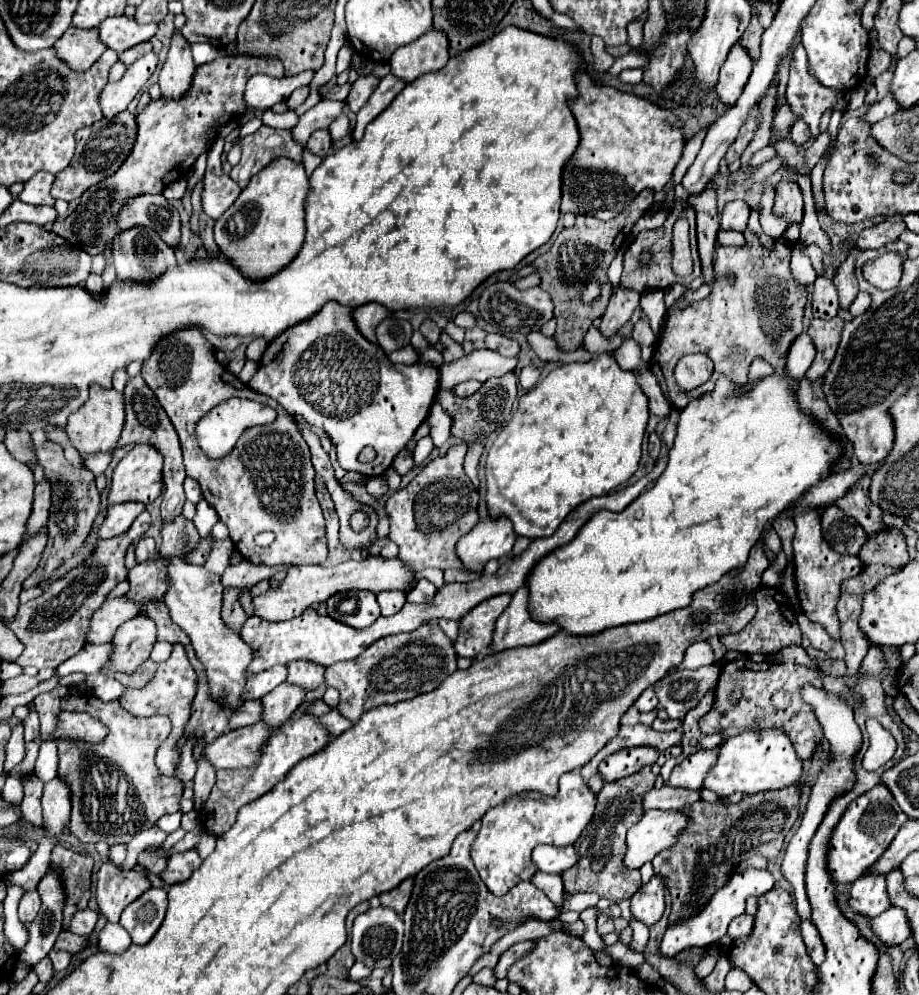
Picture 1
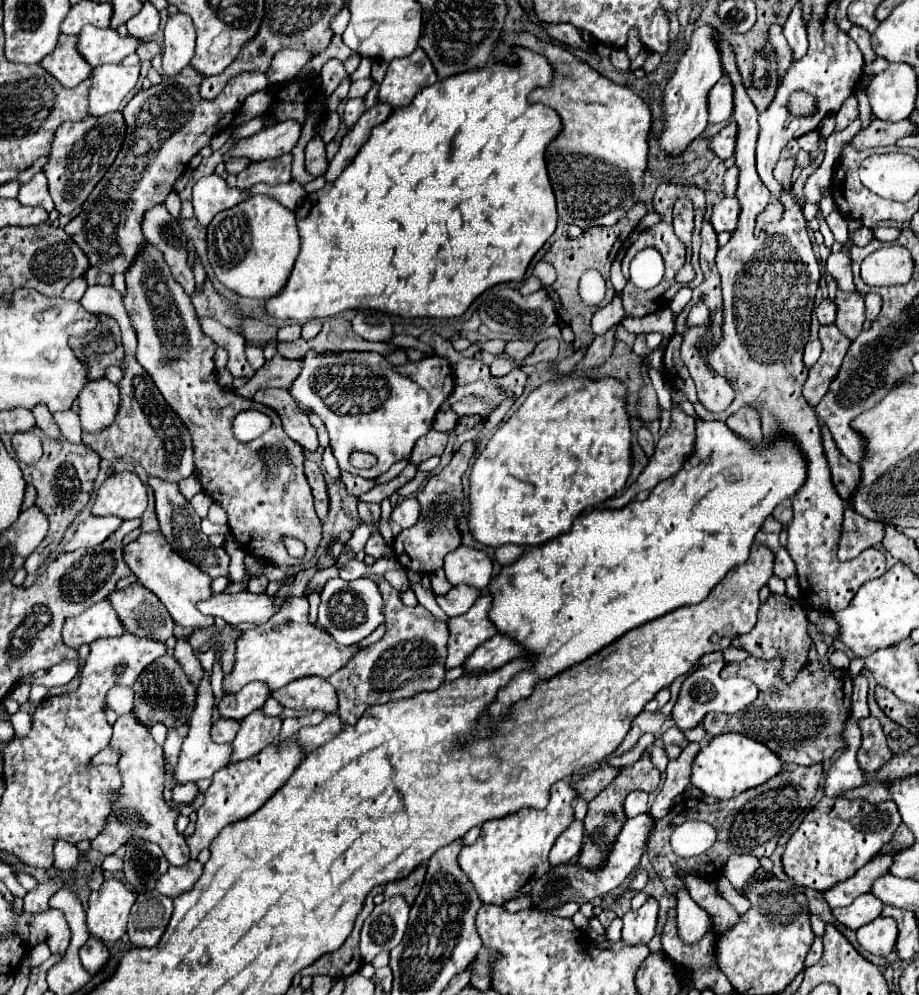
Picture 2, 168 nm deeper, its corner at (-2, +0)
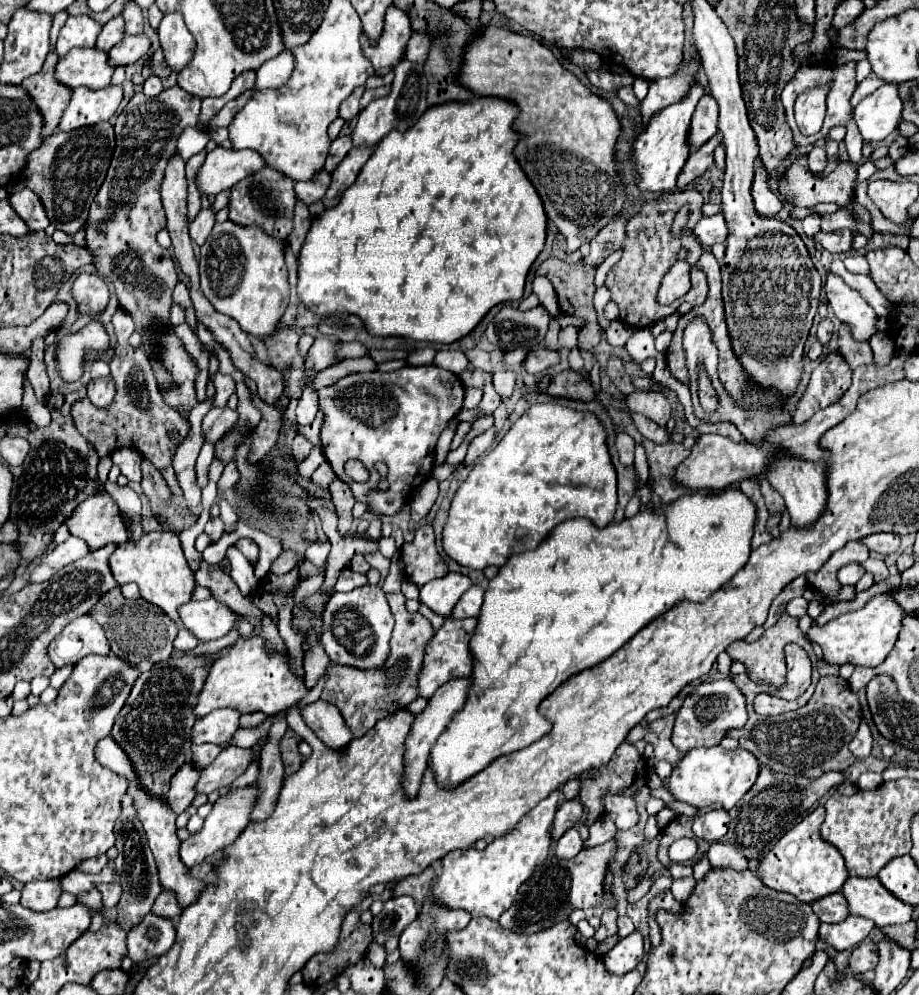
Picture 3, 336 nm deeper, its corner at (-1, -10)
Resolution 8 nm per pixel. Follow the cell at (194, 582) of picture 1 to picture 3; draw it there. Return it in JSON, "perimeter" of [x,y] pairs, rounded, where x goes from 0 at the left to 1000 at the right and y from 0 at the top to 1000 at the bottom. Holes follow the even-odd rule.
{"perimeter":[[[157,535],[150,543],[137,543],[135,547],[128,547],[120,559],[120,573],[131,589],[148,585],[155,601],[176,611],[189,625],[194,625],[194,611],[207,605],[209,591],[213,589],[211,577],[200,561],[196,541],[189,535]]]}

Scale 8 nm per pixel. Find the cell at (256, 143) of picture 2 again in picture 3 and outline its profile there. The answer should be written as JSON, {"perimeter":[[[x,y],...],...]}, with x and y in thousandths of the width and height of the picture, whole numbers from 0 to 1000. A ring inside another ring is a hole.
{"perimeter":[[[237,147],[224,155],[222,165],[213,173],[213,187],[218,195],[235,197],[283,169],[287,169],[287,161],[276,151],[244,151]]]}

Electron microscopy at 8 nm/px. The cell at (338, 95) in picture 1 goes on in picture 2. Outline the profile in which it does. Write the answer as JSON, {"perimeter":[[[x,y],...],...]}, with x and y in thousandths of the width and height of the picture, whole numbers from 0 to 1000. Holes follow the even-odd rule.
{"perimeter":[[[400,78],[383,81],[379,98],[396,97],[402,90],[402,86],[404,86],[404,80]]]}

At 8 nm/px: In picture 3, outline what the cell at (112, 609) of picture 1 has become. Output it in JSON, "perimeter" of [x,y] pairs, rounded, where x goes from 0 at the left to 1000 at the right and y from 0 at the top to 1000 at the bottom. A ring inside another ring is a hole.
{"perimeter":[[[87,619],[76,625],[52,649],[52,661],[61,671],[83,667],[96,657],[120,657],[120,649],[111,629],[96,619]]]}

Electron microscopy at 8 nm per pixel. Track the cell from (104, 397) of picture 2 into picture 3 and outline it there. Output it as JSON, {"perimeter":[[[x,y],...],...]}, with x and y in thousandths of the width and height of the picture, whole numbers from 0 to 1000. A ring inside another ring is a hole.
{"perimeter":[[[122,378],[104,380],[104,382],[96,384],[96,400],[102,408],[109,408],[109,410],[120,408],[124,402],[124,396],[126,396],[126,392],[124,392]]]}

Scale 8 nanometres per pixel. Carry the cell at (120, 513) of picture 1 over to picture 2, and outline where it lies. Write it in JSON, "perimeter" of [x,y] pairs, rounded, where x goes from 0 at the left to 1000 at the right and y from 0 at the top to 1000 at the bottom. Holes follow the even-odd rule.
{"perimeter":[[[99,519],[86,529],[84,537],[71,549],[71,553],[101,551],[101,549],[110,547],[112,543],[116,543],[116,539],[121,539],[121,535],[125,535],[125,531],[129,531],[129,527],[132,527],[129,519]]]}

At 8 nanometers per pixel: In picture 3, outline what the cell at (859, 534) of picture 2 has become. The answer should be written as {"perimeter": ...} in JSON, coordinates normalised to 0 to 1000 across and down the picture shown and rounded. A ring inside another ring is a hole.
{"perimeter":[[[947,537],[945,541],[938,541],[938,545],[945,549],[945,553],[958,561],[971,557],[979,549],[977,537]]]}

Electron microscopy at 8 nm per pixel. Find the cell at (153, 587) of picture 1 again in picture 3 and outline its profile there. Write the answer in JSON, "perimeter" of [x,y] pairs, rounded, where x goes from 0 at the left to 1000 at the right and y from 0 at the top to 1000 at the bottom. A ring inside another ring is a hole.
{"perimeter":[[[126,591],[126,593],[115,595],[115,599],[111,599],[102,607],[102,611],[98,611],[98,619],[104,625],[109,625],[109,629],[113,631],[122,657],[128,661],[135,661],[141,667],[150,667],[155,663],[176,665],[176,663],[185,661],[185,657],[187,657],[187,645],[194,637],[194,627],[185,625],[185,621],[181,621],[181,617],[176,617],[176,613],[172,613],[172,609],[163,609],[157,603],[141,605]]]}

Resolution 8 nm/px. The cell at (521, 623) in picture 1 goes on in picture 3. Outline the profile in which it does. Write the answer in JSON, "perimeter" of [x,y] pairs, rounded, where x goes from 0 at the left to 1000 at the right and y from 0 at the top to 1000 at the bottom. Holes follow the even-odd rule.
{"perimeter":[[[511,681],[490,683],[477,695],[472,695],[466,710],[457,718],[453,718],[453,722],[450,722],[450,726],[446,730],[446,738],[442,740],[442,746],[440,746],[440,786],[437,786],[437,794],[440,794],[440,798],[444,802],[450,802],[455,798],[457,788],[459,788],[459,778],[461,778],[464,768],[466,768],[468,752],[474,746],[474,742],[481,738],[481,734],[485,732],[490,722],[503,712],[509,691],[511,691]]]}

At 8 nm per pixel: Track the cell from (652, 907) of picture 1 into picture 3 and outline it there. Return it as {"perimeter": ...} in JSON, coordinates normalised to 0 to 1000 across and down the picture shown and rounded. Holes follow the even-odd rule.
{"perimeter":[[[694,937],[677,943],[655,965],[662,979],[677,981],[686,977],[701,961],[701,945]]]}

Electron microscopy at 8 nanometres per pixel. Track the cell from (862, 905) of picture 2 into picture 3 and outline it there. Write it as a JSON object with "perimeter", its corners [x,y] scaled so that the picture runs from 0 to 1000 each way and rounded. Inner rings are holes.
{"perimeter":[[[923,921],[912,929],[892,929],[892,943],[908,955],[923,955],[934,951],[945,937],[951,933],[951,927],[934,921]]]}

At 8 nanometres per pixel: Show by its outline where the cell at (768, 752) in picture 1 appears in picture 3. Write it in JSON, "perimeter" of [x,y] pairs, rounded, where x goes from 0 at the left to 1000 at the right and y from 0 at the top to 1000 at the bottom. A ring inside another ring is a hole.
{"perimeter":[[[783,750],[760,752],[744,758],[742,766],[733,770],[731,780],[727,784],[727,794],[736,804],[746,806],[755,812],[768,812],[781,806],[794,814],[816,794],[823,782],[825,782],[825,764],[814,754],[807,752],[788,754]]]}

